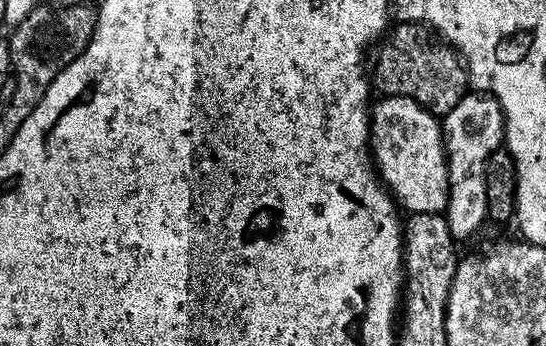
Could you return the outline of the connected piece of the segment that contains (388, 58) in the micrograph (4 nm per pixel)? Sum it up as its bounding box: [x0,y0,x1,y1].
[372,22,468,114]

